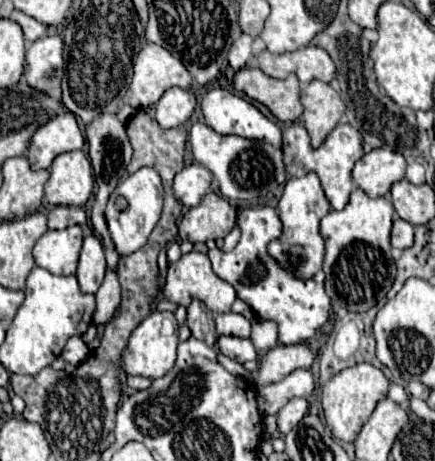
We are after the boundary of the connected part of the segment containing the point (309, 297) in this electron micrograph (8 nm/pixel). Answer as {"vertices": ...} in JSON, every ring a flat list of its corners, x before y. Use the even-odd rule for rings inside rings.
{"vertices":[[268,206,242,209,238,215,238,227,242,231,242,237,232,251,208,251,214,273,220,279,228,281,236,289,236,295,246,301,258,317,276,321,280,343,308,341,318,331,318,327,328,321,330,297,320,285,316,285,314,279,294,279,294,275,282,271,278,263,274,263,274,259,266,253,266,245,272,239,278,239,282,233,282,223,278,219,276,209]]}

